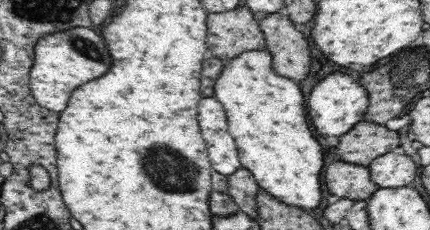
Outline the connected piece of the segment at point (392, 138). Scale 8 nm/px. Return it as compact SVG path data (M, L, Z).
M360 122L356 128L352 128L352 132L340 138L336 152L350 164L368 166L376 156L392 152L392 148L398 148L398 144L398 132L390 132L378 124Z

